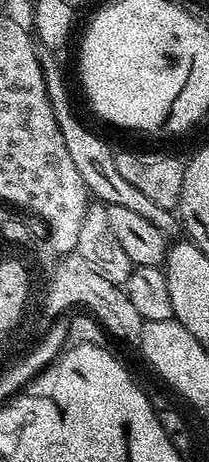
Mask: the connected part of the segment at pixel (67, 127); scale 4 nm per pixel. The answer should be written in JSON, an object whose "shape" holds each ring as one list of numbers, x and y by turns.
{"shape":[[40,48,39,65,42,68,42,75,45,79,46,93,49,94,49,101,53,107,54,117,57,119,58,128,61,129,61,137,65,142,65,149,68,150,69,157,72,158,73,165,77,168,77,173,85,181,88,192,98,201,106,206,113,204,122,205,125,209,132,210,133,213,140,214,147,221,151,221,161,230,163,235,173,237,176,232,179,233,181,225,178,216,167,207,159,206,153,202,145,193,138,192,125,177,117,170,115,154,97,134,85,127,76,117,71,109,69,91,57,61,58,56,47,48]]}

